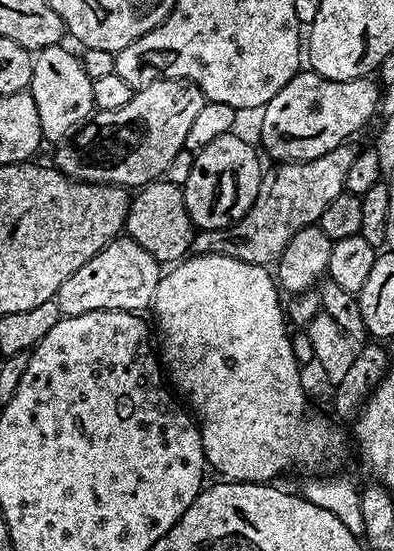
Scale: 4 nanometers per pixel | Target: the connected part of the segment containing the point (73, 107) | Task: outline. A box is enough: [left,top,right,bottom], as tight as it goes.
[29,46,91,148]

